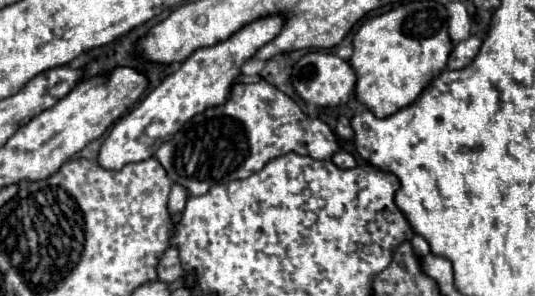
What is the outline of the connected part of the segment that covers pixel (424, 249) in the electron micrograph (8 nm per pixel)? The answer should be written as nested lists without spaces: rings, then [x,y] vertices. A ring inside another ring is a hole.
[[[415,234],[413,238],[411,238],[411,244],[413,244],[413,250],[415,250],[415,254],[417,256],[427,256],[431,250],[429,250],[429,244],[427,244],[427,240],[423,238],[423,236],[419,236],[419,234]]]

